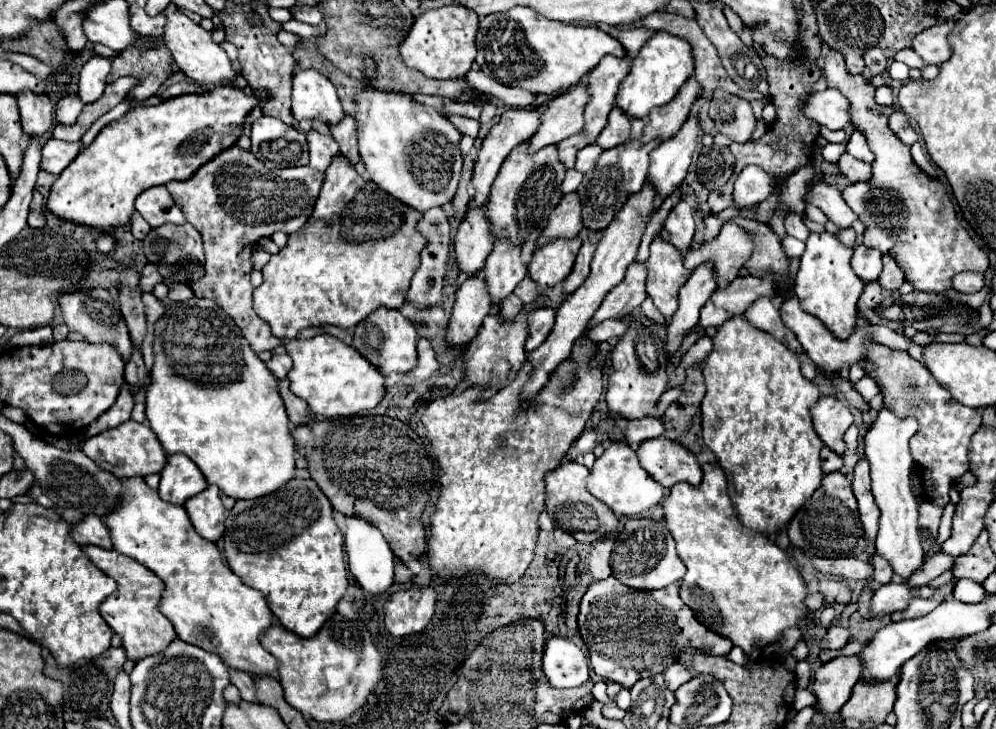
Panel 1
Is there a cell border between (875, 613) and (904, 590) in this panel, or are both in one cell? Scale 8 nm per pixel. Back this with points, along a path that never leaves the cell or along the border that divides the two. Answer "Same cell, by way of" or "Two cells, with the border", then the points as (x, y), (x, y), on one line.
Same cell, by way of (888, 604)

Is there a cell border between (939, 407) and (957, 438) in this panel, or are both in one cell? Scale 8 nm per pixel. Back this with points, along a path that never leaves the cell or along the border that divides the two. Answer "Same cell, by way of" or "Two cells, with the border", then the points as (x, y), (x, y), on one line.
Same cell, by way of (946, 422), (957, 437)

